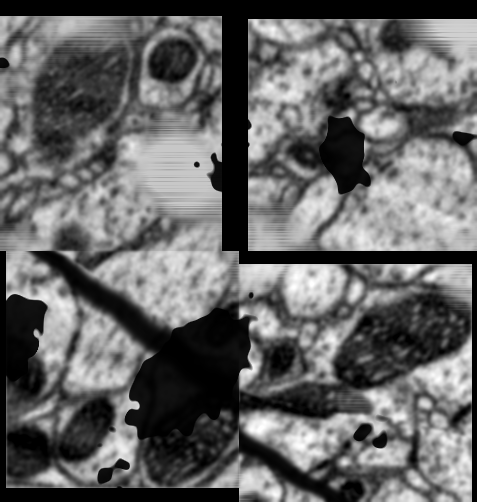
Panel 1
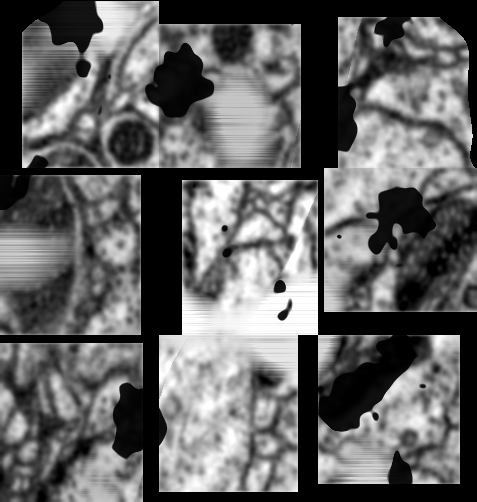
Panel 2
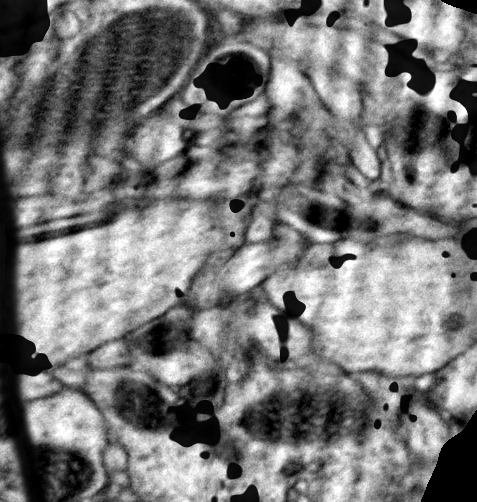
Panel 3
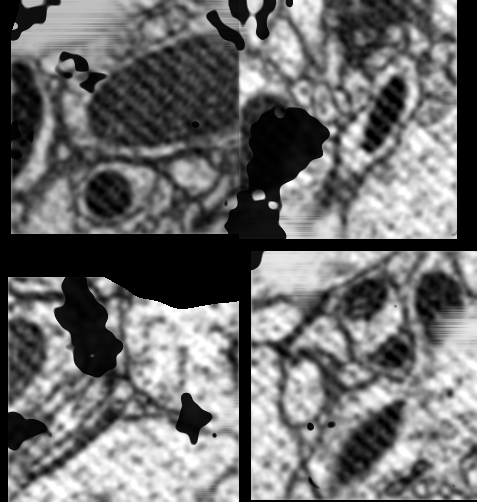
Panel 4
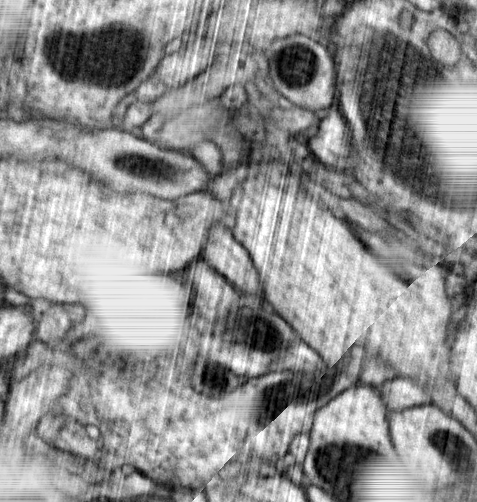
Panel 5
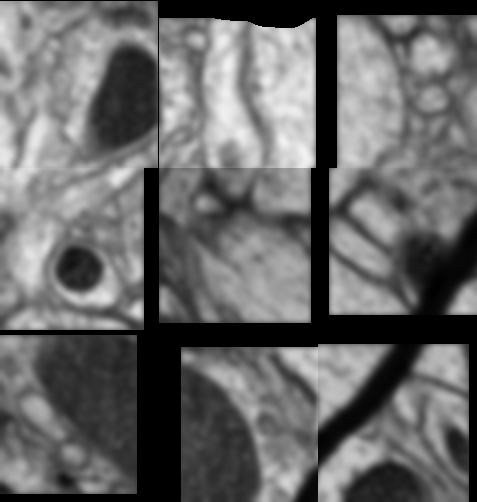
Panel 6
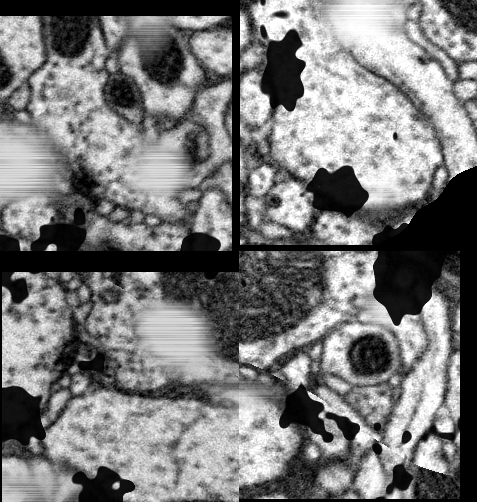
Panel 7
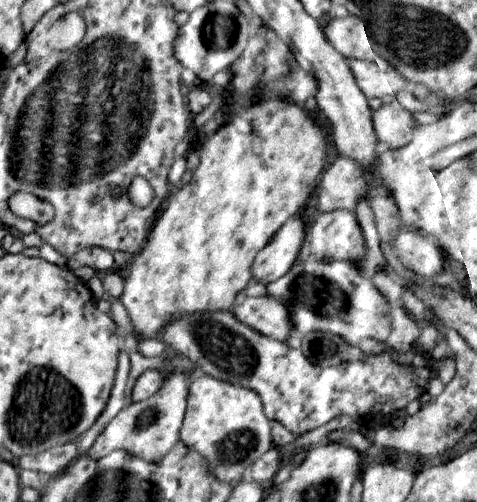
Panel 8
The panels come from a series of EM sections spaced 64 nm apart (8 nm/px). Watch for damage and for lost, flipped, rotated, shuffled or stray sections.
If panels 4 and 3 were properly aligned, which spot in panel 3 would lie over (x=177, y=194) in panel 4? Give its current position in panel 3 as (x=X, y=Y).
(x=191, y=133)

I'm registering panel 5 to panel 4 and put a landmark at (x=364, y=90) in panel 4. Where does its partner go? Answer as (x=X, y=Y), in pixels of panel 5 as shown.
(x=168, y=143)

